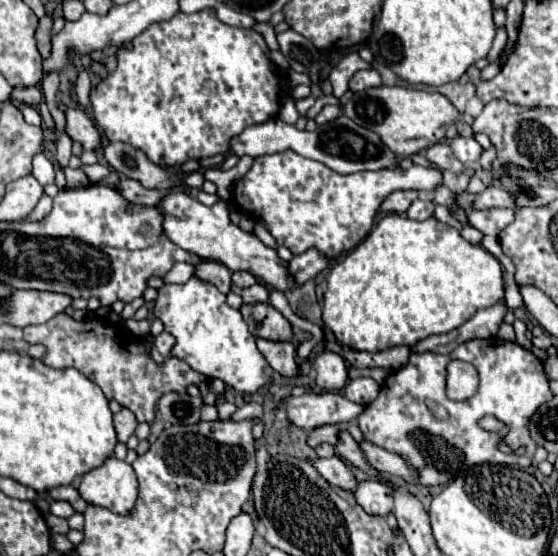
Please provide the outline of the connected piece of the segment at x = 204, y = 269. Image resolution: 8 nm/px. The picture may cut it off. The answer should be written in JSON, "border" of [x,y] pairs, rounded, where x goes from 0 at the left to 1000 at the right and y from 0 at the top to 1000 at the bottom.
{"border":[[[373,469],[373,473],[362,473],[351,480],[351,498],[362,502],[362,505],[376,505],[384,509],[398,527],[412,527],[412,516],[416,516],[416,491],[398,477],[398,473],[384,473],[384,469]]]}

